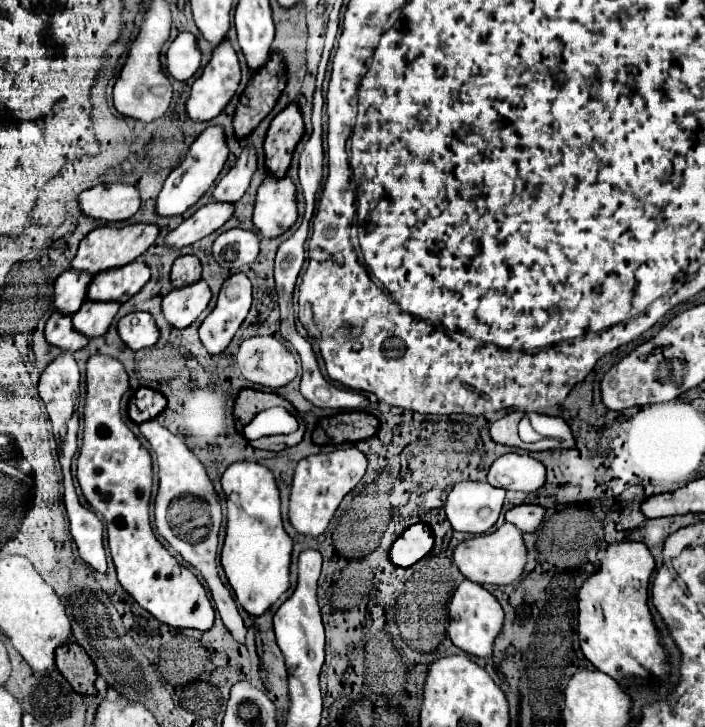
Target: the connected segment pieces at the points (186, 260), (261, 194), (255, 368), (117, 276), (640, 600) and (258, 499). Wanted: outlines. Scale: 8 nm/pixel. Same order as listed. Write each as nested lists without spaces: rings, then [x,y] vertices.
[[[180,256],[172,266],[172,286],[180,288],[198,282],[200,272],[202,272],[202,264],[196,256]]]
[[[266,174],[258,188],[254,204],[254,226],[266,236],[276,238],[286,232],[298,218],[296,186],[290,176],[276,178]]]
[[[274,336],[246,338],[236,360],[246,380],[266,388],[286,386],[298,372],[294,356]]]
[[[142,260],[124,264],[122,268],[106,270],[92,278],[88,300],[126,302],[150,280],[150,266]]]
[[[622,542],[622,544],[610,544],[606,552],[600,552],[600,570],[590,576],[580,592],[578,592],[578,638],[580,648],[584,656],[604,674],[612,676],[616,682],[622,682],[626,678],[668,678],[670,676],[670,654],[666,646],[662,644],[660,630],[654,624],[654,616],[648,608],[648,584],[650,576],[656,570],[654,556],[642,542]]]
[[[256,462],[230,464],[222,474],[222,488],[226,492],[228,524],[220,562],[238,604],[246,612],[260,616],[290,588],[292,540],[282,526],[280,490],[274,474]]]

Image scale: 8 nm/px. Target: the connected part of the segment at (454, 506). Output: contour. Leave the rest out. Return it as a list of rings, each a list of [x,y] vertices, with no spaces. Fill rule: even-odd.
[[[460,482],[452,488],[446,500],[446,516],[454,530],[464,534],[486,534],[498,520],[502,512],[506,490],[492,488],[488,482]]]

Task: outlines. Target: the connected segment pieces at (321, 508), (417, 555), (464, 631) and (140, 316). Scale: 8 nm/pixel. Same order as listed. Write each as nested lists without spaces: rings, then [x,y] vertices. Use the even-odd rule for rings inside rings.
[[[338,448],[302,458],[294,470],[288,514],[296,532],[306,536],[320,536],[328,528],[328,522],[332,520],[342,498],[362,480],[366,466],[368,460],[357,448]]]
[[[412,524],[404,534],[392,544],[390,550],[390,560],[396,566],[408,568],[422,560],[434,546],[434,534],[428,524]]]
[[[464,580],[456,588],[448,608],[450,608],[448,636],[450,636],[452,644],[470,656],[490,658],[494,652],[494,640],[498,638],[498,634],[502,632],[502,626],[504,626],[504,610],[500,606],[500,602],[480,584]]]
[[[134,312],[134,314],[124,316],[118,322],[118,334],[126,342],[126,346],[132,348],[134,352],[154,346],[160,338],[160,330],[152,314],[148,312]]]

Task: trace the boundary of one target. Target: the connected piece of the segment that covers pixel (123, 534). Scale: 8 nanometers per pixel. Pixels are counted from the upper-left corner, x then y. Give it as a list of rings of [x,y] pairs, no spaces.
[[[94,354],[86,364],[86,406],[84,436],[76,468],[76,478],[88,504],[104,516],[108,546],[122,588],[152,616],[172,628],[210,630],[214,608],[198,578],[178,564],[178,560],[156,540],[150,526],[152,496],[152,456],[142,448],[134,432],[122,422],[120,398],[128,390],[128,372],[120,360]]]

